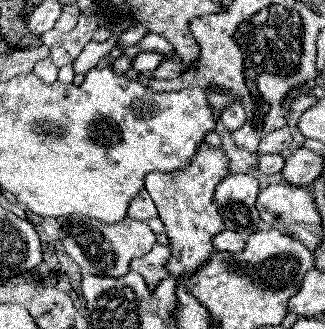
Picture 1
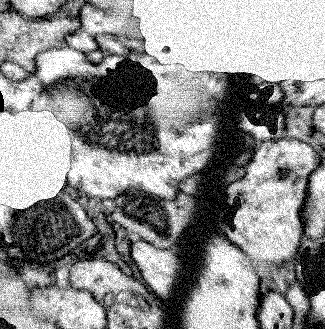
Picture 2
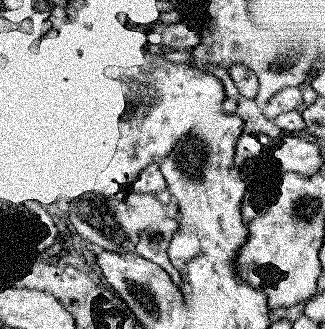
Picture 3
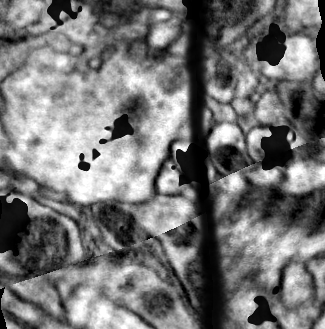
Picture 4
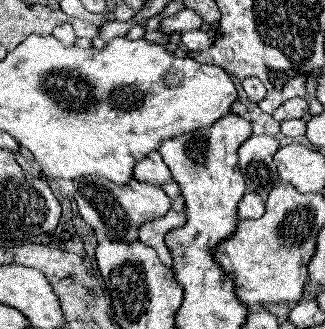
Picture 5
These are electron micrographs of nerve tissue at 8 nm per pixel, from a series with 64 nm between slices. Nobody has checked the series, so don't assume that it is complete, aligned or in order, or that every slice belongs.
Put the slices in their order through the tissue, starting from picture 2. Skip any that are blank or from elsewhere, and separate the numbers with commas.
2, 3, 5, 1, 4

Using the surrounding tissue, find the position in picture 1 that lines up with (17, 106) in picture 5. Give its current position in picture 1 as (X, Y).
(0, 151)

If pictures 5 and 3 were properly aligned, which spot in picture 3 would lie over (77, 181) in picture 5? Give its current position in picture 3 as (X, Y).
(76, 205)

